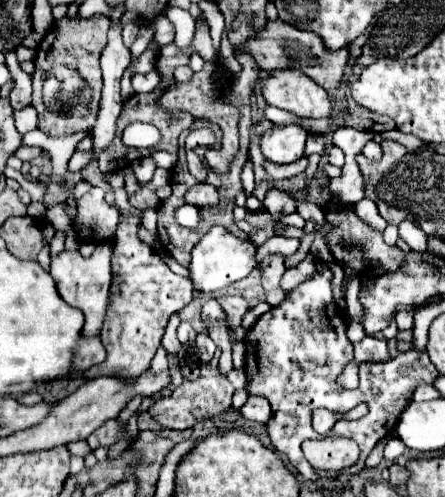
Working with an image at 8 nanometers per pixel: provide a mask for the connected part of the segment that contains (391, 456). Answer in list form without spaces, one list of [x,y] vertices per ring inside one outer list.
[[[392,438],[392,440],[386,444],[386,450],[384,450],[384,458],[394,462],[394,460],[396,460],[396,458],[398,458],[398,456],[404,452],[404,448],[406,448],[406,446],[404,446],[404,442],[400,442],[398,438]]]

